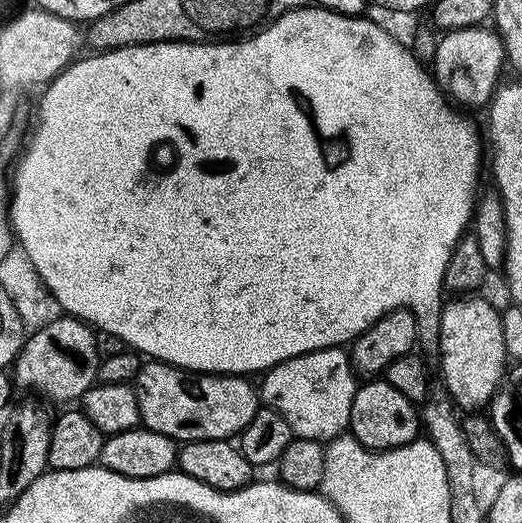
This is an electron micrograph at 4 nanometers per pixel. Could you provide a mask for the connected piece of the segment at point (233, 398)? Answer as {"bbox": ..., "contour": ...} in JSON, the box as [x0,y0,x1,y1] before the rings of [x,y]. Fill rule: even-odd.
{"bbox":[136,360,260,444],"contour":[[[150,360],[140,368],[136,379],[138,417],[145,429],[160,432],[179,444],[230,440],[241,435],[260,409],[255,387],[253,390],[246,382],[242,376],[195,372]]]}

